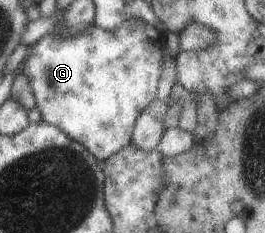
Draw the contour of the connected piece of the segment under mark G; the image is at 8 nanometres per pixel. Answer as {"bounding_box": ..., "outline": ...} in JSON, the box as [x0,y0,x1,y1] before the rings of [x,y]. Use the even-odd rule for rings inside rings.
{"bounding_box":[18,18,165,162],"outline":[[[127,18],[112,30],[90,23],[80,32],[68,35],[60,33],[54,26],[52,31],[28,47],[18,71],[29,82],[40,120],[59,128],[70,140],[78,142],[96,160],[103,162],[129,144],[136,117],[155,98],[164,44],[165,35],[139,18]]]}

